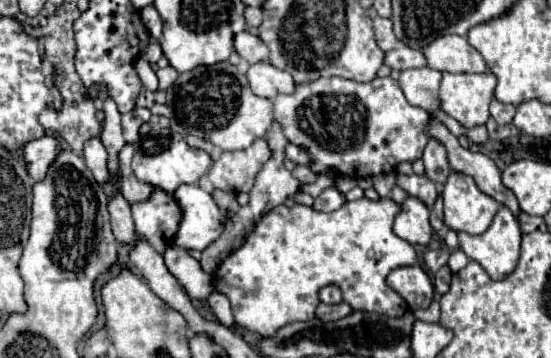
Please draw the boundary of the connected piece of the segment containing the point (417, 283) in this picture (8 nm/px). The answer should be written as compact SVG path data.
M421 266L395 268L387 276L387 284L407 300L411 310L427 308L433 300L433 282Z

